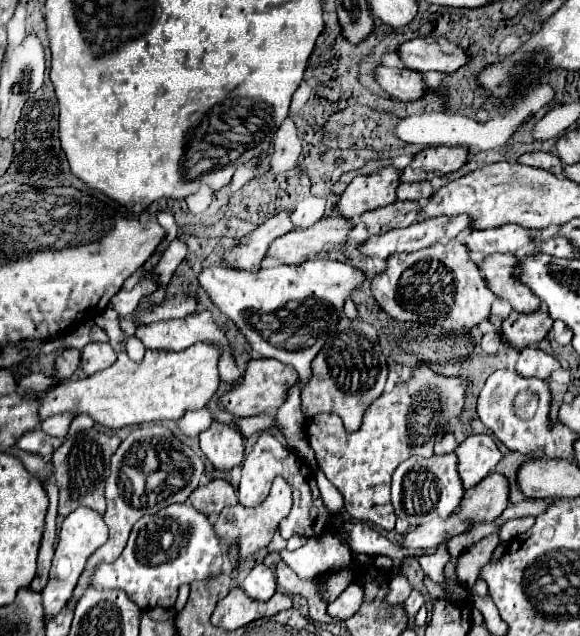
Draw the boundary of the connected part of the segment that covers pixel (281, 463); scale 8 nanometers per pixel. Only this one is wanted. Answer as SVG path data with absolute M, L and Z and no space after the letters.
M270 433L260 435L254 449L250 451L250 455L242 463L242 479L240 479L240 487L238 487L240 503L246 507L260 505L266 499L266 493L270 491L270 485L276 475L282 475L288 481L288 485L292 487L292 501L294 501L290 515L286 519L282 519L282 523L280 523L280 533L284 539L290 539L292 535L318 537L328 531L334 531L334 513L320 499L320 491L318 491L316 477L314 477L312 469L294 451L288 451Z

